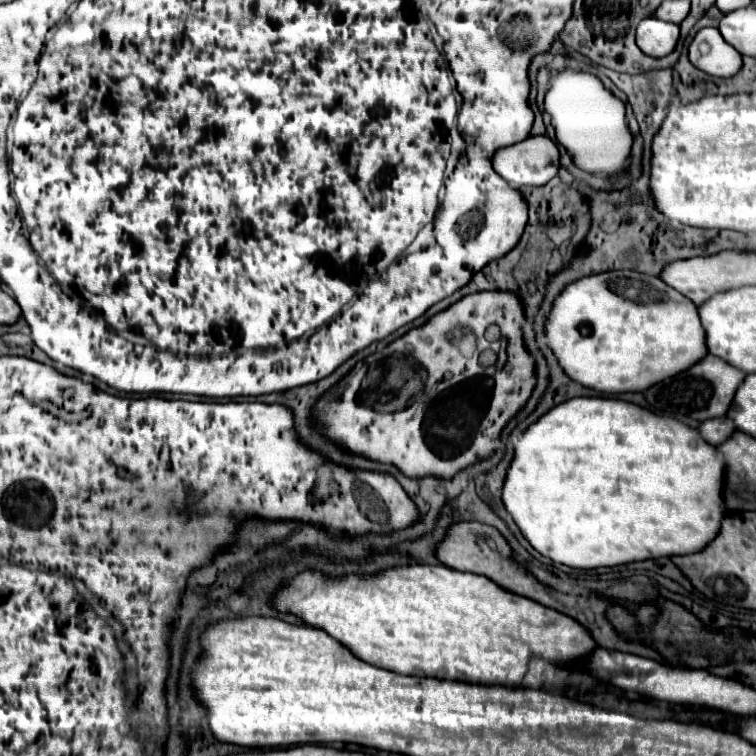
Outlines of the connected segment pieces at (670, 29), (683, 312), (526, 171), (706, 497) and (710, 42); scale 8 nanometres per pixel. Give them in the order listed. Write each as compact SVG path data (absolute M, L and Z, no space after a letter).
M648 16L636 28L636 44L644 54L652 58L660 58L674 50L678 42L678 34L680 30L676 24L658 20L656 16Z
M634 270L600 272L570 282L550 306L544 336L570 380L606 394L642 392L706 356L696 306L660 278Z
M530 136L518 144L500 148L494 170L512 186L542 186L558 174L558 148L548 136Z
M572 398L566 400L554 408L550 408L546 414L542 414L534 424L530 424L516 440L514 444L514 458L506 472L504 484L502 484L502 504L520 528L522 536L546 558L560 562L570 568L602 568L602 566L618 566L648 558L660 558L660 556L678 556L678 554L692 554L702 550L720 528L720 520L726 514L726 508L722 506L722 474L724 474L724 458L718 448L710 446L700 438L700 434L694 428L688 428L686 424L678 422L676 418L658 416L652 414L646 408L640 408L636 404L618 400L618 398Z
M702 28L690 42L690 62L702 72L718 78L734 76L742 66L742 56L718 32L718 28Z

